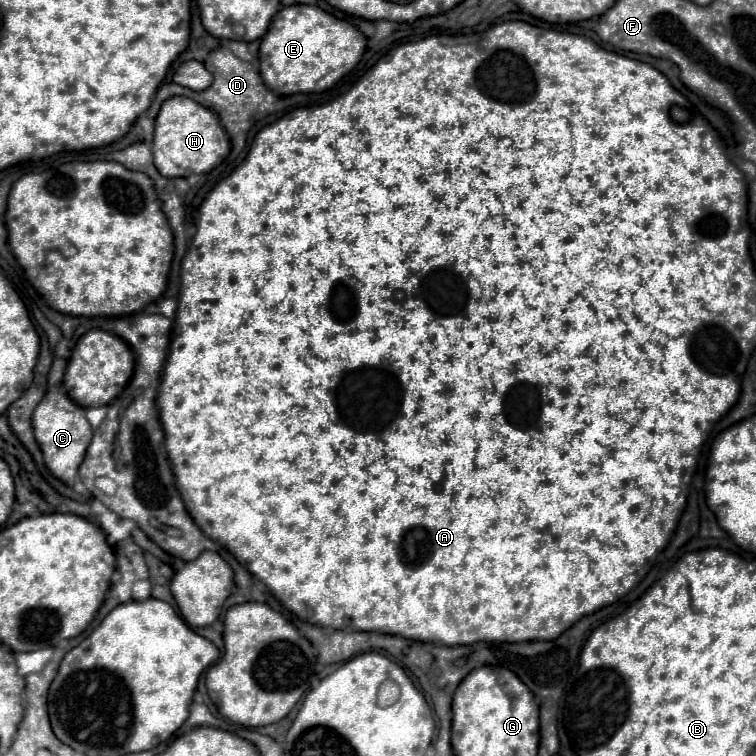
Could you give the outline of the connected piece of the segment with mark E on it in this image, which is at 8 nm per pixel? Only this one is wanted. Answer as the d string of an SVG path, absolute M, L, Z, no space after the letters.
M290 5L276 13L260 43L260 75L278 95L322 93L358 65L364 49L366 37L348 21L336 19L316 5Z

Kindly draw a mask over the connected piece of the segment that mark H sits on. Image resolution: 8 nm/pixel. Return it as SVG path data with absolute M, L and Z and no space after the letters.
M170 97L162 103L156 117L156 131L152 141L154 165L162 177L188 177L192 173L208 173L224 161L228 151L228 133L210 109L188 97Z

